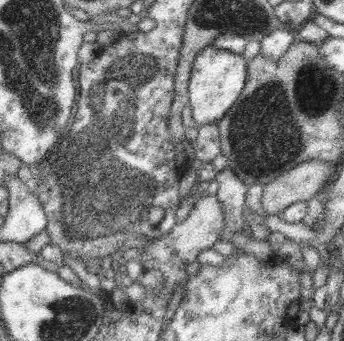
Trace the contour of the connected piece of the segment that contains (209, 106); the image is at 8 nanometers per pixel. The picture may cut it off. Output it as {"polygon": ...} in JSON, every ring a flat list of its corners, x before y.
{"polygon":[[209,45,195,56,188,80,188,106,195,125,217,124,231,108,244,87,246,60,229,50,217,50]]}

